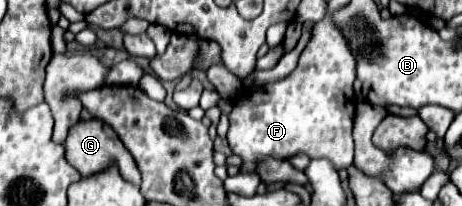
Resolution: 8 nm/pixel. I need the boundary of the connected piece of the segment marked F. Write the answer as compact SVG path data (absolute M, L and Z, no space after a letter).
M319 21L315 35L305 45L299 57L297 69L271 85L259 89L243 89L243 95L229 113L231 125L227 133L229 147L235 155L243 159L243 171L255 171L255 161L261 157L289 159L297 153L307 153L311 159L329 159L337 169L347 169L353 163L353 113L356 111L357 98L354 92L355 65L353 55L345 49L345 37L337 33L337 27L331 21Z

